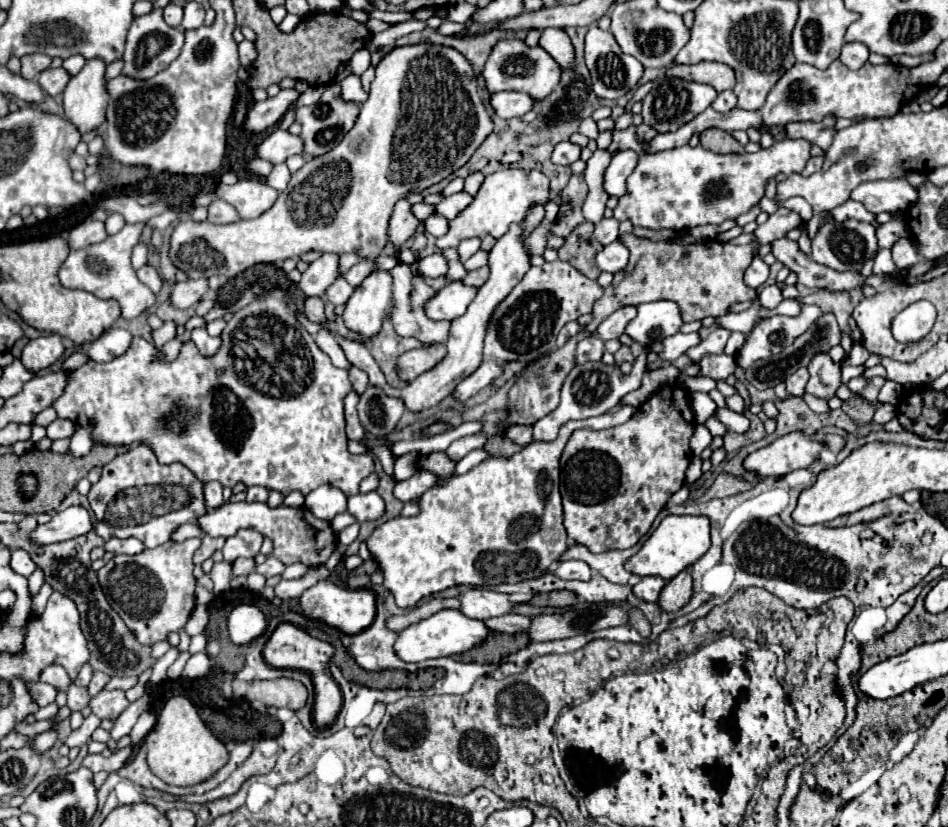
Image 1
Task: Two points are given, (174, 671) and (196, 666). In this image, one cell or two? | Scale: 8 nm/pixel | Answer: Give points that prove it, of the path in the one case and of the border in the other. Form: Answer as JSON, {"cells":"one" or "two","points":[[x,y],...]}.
{"cells":"two","points":[[181,680],[181,675],[184,666],[186,666],[186,664],[188,663],[188,660],[191,658],[191,655]]}

